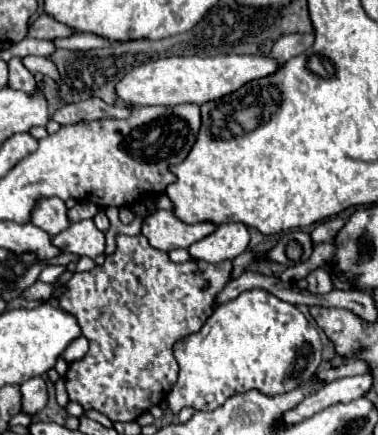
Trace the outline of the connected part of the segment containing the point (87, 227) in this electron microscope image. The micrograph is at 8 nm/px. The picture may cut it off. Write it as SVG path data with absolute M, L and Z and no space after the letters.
M92 219L72 223L66 231L58 233L56 237L52 237L52 241L60 249L64 249L64 253L86 255L90 259L96 259L98 255L102 255L104 247L106 247L106 237L94 225Z

